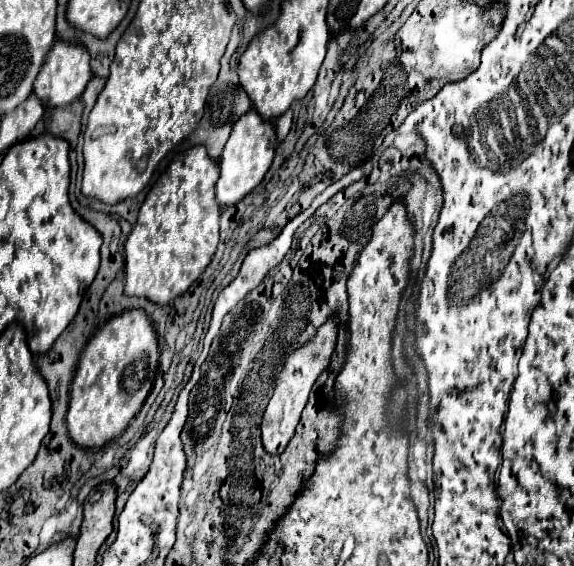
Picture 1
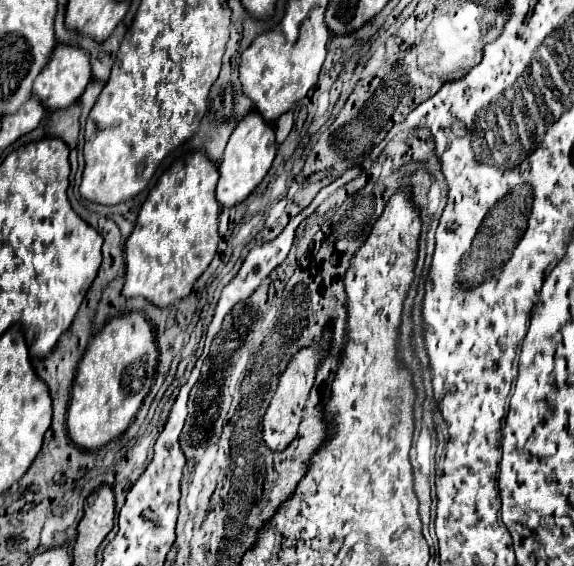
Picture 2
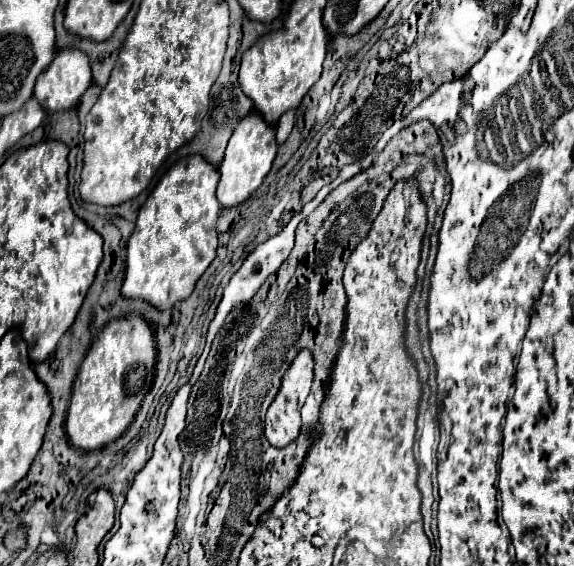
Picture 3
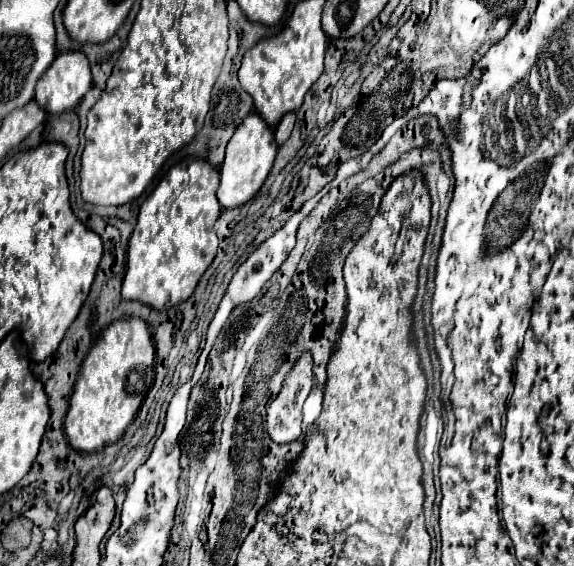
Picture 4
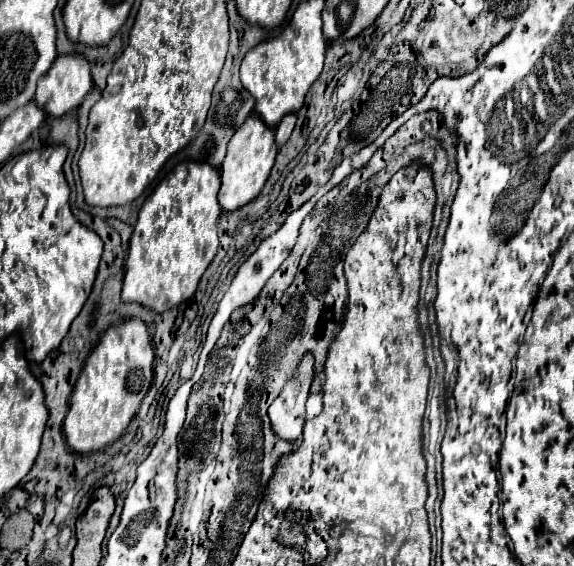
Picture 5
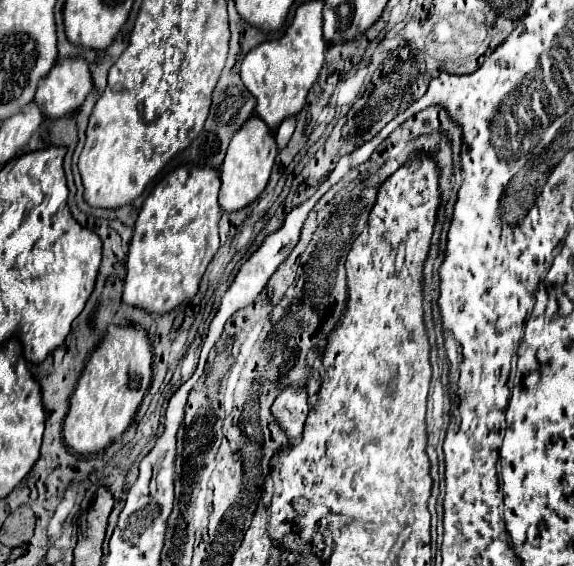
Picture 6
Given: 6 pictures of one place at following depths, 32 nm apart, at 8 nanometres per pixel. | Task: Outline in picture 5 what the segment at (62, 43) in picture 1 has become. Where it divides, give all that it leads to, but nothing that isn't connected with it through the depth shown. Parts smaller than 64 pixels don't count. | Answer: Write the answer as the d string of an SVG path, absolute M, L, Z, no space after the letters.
M58 56L52 68L40 78L34 100L46 114L62 116L76 110L92 86L88 60L84 60L84 56Z

